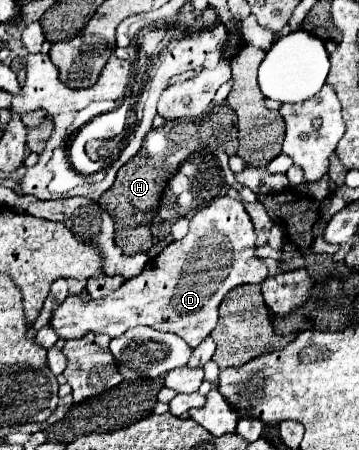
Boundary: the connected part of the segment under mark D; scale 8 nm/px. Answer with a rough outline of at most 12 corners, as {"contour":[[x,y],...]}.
{"contour":[[218,197],[118,291],[70,295],[60,339],[148,325],[192,349],[224,295],[268,279],[240,199]]}

